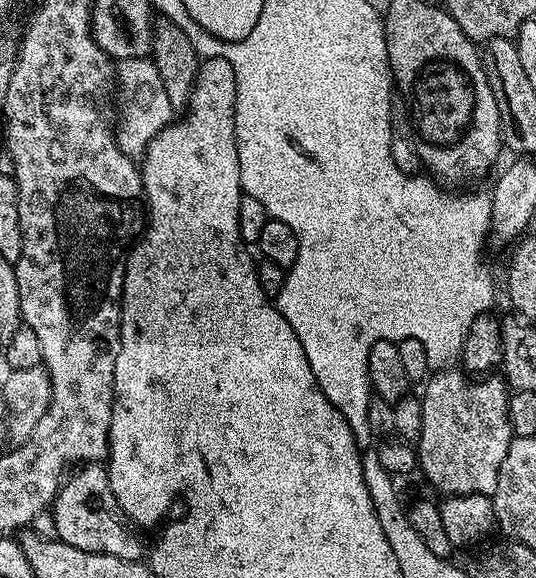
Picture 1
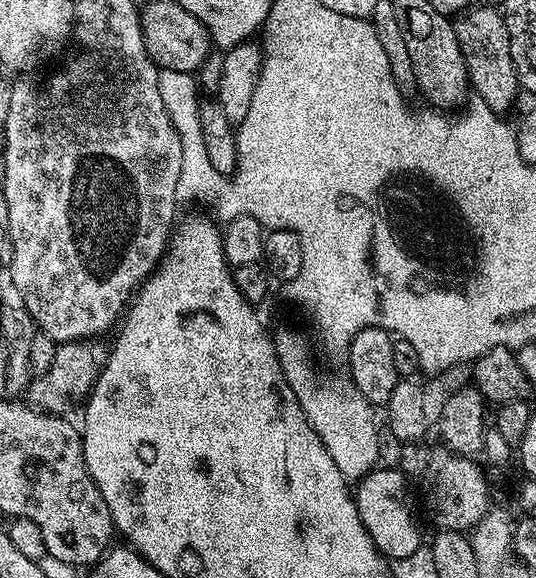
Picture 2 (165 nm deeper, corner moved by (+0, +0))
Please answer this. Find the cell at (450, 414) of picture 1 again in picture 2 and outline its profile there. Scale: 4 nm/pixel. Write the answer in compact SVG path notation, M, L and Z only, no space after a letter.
M440 446L437 447L437 452L433 451L428 458L428 465L426 466L426 470L424 471L424 475L422 477L422 483L424 483L424 508L428 511L428 516L433 520L437 525L435 526L439 531L448 531L448 532L466 532L476 527L476 523L484 517L485 514L490 510L490 503L488 504L488 480L484 477L485 469L481 467L479 468L476 465L477 461L470 456L457 456L455 452L449 452L447 448Z

